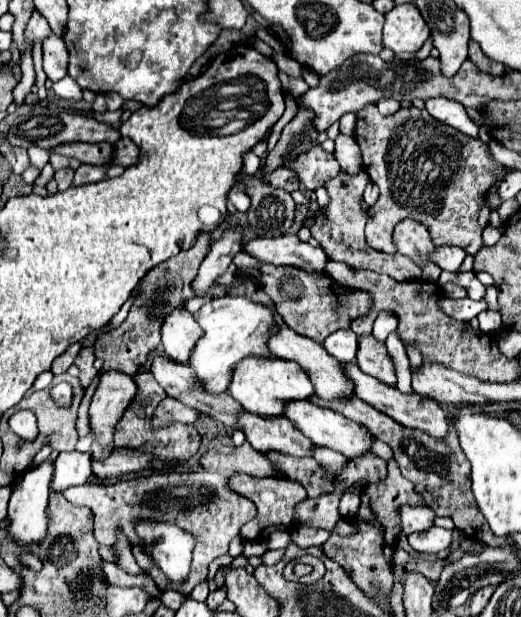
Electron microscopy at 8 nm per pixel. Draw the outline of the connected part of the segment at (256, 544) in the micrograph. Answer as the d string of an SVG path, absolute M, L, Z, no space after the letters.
M263 540L246 541L243 555L246 558L261 557L267 550L268 548Z

